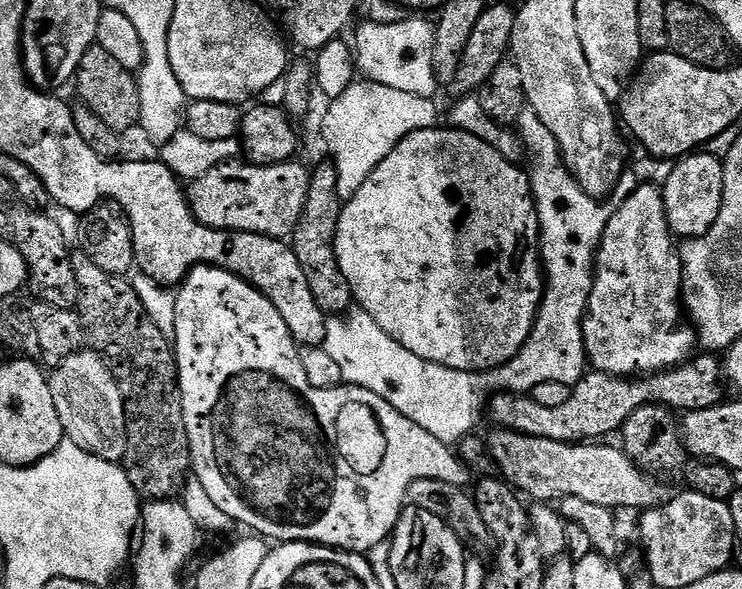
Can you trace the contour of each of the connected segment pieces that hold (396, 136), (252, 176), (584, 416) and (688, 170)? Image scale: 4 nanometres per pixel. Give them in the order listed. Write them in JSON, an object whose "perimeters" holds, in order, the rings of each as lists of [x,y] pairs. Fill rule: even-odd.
{"perimeters":[[[[358,80],[329,103],[320,122],[320,134],[332,158],[337,195],[341,199],[352,197],[402,138],[437,125],[435,104],[422,96]]],[[[225,163],[187,185],[188,208],[194,219],[206,228],[217,228],[223,232],[249,232],[273,238],[287,237],[300,220],[304,203],[308,200],[310,172],[296,163]]],[[[700,354],[695,358],[689,359],[687,362],[677,364],[675,368],[666,368],[663,372],[654,372],[645,375],[643,378],[625,378],[623,376],[608,376],[604,372],[595,370],[585,371],[580,377],[577,384],[571,385],[570,391],[565,395],[564,401],[560,406],[549,407],[538,406],[537,402],[529,399],[524,394],[496,394],[491,397],[490,403],[486,408],[486,415],[496,423],[497,429],[505,432],[517,432],[523,436],[530,438],[550,438],[554,442],[562,442],[563,444],[578,444],[581,442],[596,442],[601,438],[608,438],[611,434],[619,433],[622,422],[634,414],[634,410],[638,410],[647,404],[654,404],[662,408],[667,408],[676,414],[687,414],[697,412],[703,408],[713,408],[716,404],[721,403],[720,384],[718,378],[722,372],[721,365],[716,364],[711,355]]],[[[688,154],[683,158],[677,159],[671,165],[668,180],[662,184],[664,217],[668,220],[669,233],[676,238],[695,238],[704,235],[720,208],[720,189],[724,183],[721,161],[717,157],[715,160],[712,156],[698,155],[700,154]]]]}

